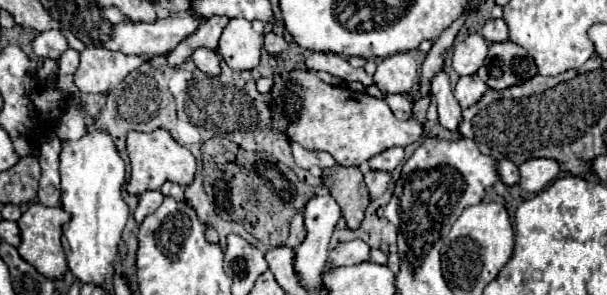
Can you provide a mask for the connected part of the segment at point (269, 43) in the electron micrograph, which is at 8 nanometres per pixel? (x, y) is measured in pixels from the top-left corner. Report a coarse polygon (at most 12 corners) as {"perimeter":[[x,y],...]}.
{"perimeter":[[274,32],[264,36],[264,48],[268,54],[284,52],[288,48],[282,36]]}

